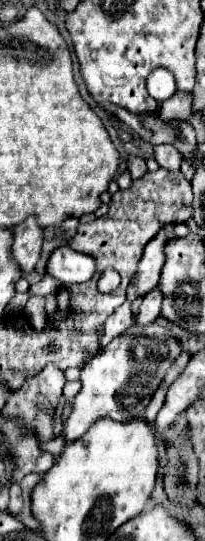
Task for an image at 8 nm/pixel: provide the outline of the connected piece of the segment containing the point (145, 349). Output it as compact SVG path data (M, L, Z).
M119 336L117 340L109 342L105 352L81 368L81 390L71 402L71 412L63 428L65 442L81 438L91 428L91 424L101 418L111 418L117 422L141 418L153 392L159 388L165 372L179 354L181 344L175 338L157 342L149 336Z

